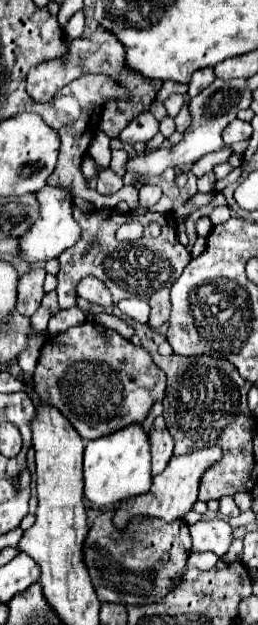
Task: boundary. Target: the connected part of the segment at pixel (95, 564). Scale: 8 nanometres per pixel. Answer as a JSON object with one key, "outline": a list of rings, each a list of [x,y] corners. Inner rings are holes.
{"outline":[[[115,509],[103,511],[91,525],[85,539],[85,563],[91,573],[101,603],[145,605],[165,599],[183,579],[177,577],[187,567],[191,553],[191,533],[183,519],[167,523],[162,519],[138,516],[125,529],[113,527]]]}

